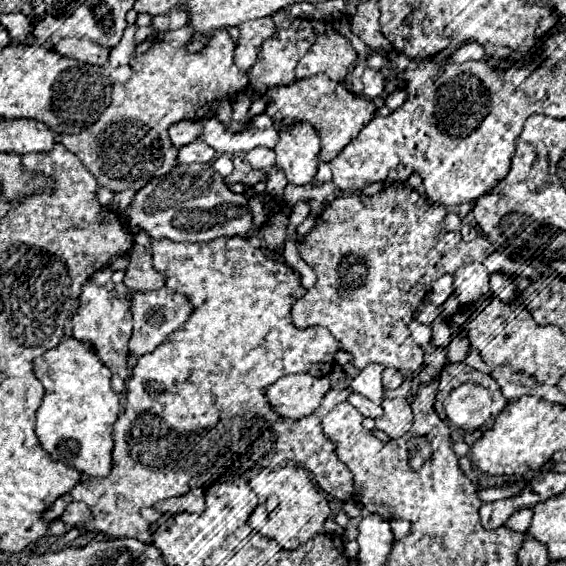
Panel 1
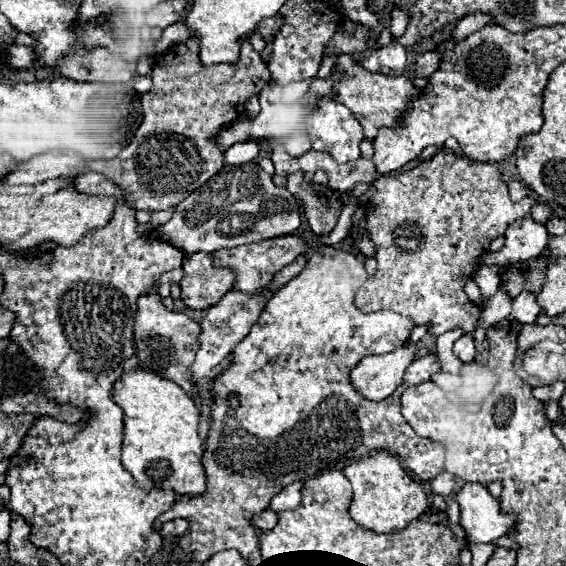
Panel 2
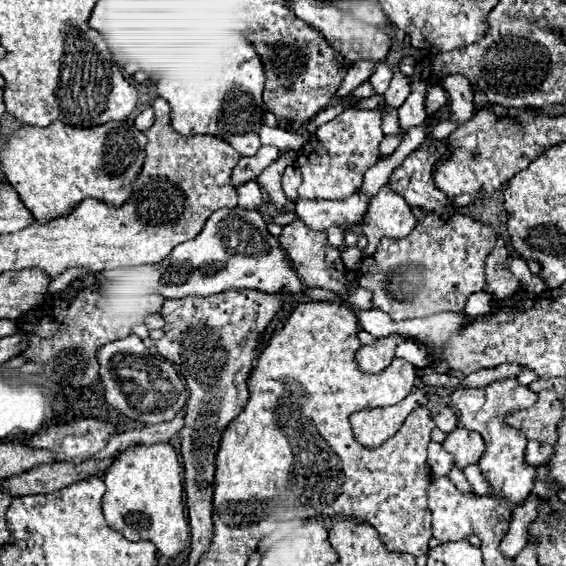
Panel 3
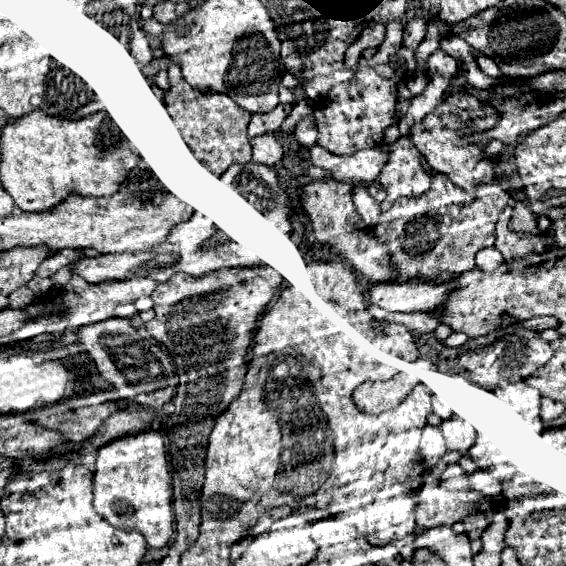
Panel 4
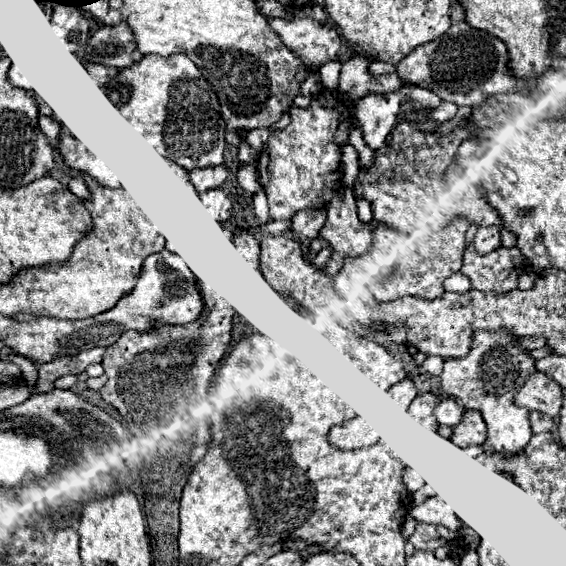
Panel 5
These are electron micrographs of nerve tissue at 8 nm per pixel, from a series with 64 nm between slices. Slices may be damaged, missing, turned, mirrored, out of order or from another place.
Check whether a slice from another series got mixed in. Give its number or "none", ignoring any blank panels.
none

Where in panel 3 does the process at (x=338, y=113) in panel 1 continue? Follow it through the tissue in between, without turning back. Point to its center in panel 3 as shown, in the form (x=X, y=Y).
(x=413, y=179)

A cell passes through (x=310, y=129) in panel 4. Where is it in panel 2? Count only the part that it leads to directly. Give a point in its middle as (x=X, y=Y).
(x=297, y=146)

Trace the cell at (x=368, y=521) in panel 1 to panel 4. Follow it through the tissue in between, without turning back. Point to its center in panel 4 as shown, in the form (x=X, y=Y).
(x=454, y=549)

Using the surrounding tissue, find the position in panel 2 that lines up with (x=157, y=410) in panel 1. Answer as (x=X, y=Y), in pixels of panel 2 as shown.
(x=236, y=415)

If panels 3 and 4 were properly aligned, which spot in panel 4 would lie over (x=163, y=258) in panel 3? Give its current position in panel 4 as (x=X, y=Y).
(x=152, y=241)

